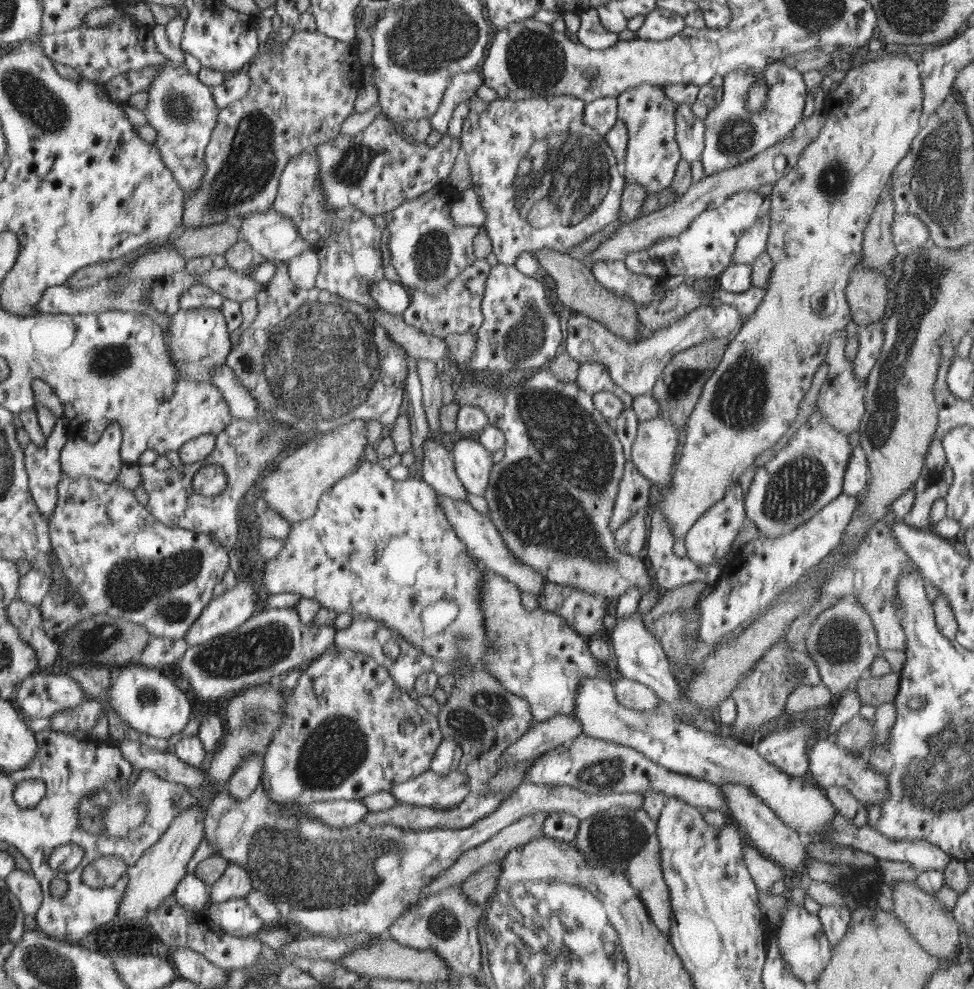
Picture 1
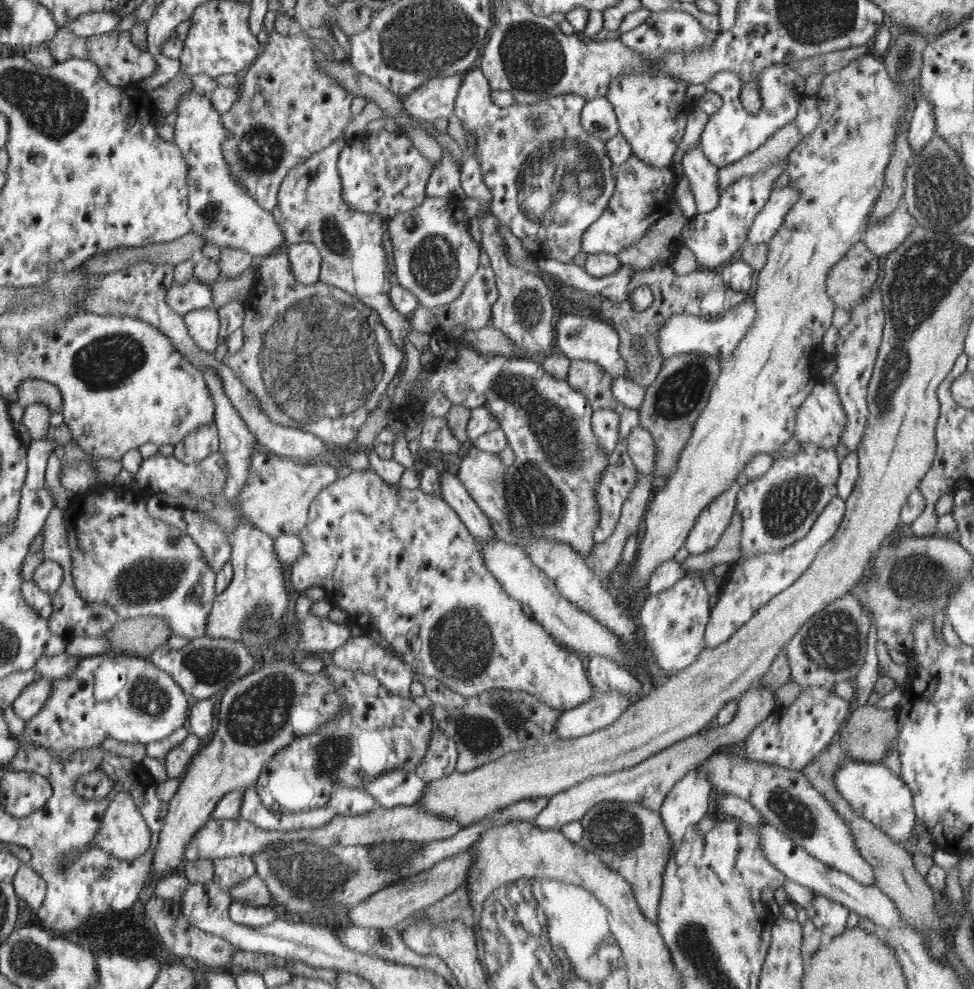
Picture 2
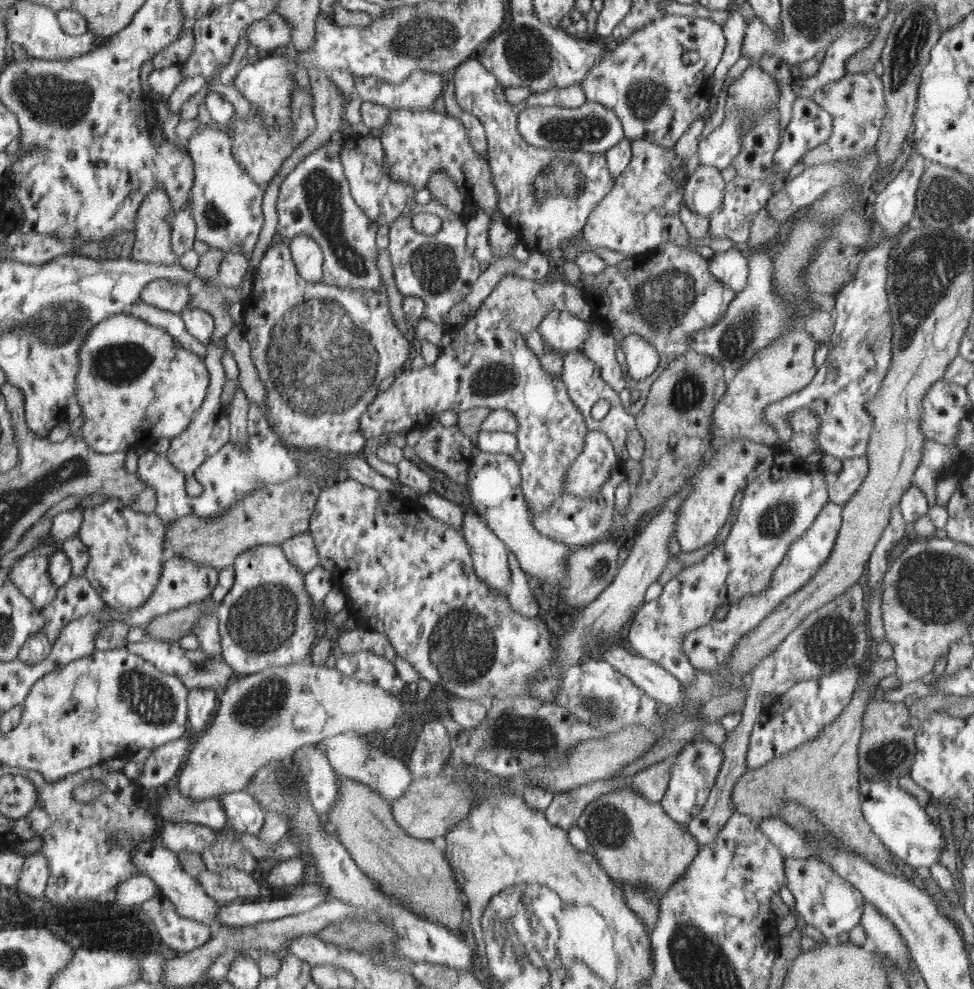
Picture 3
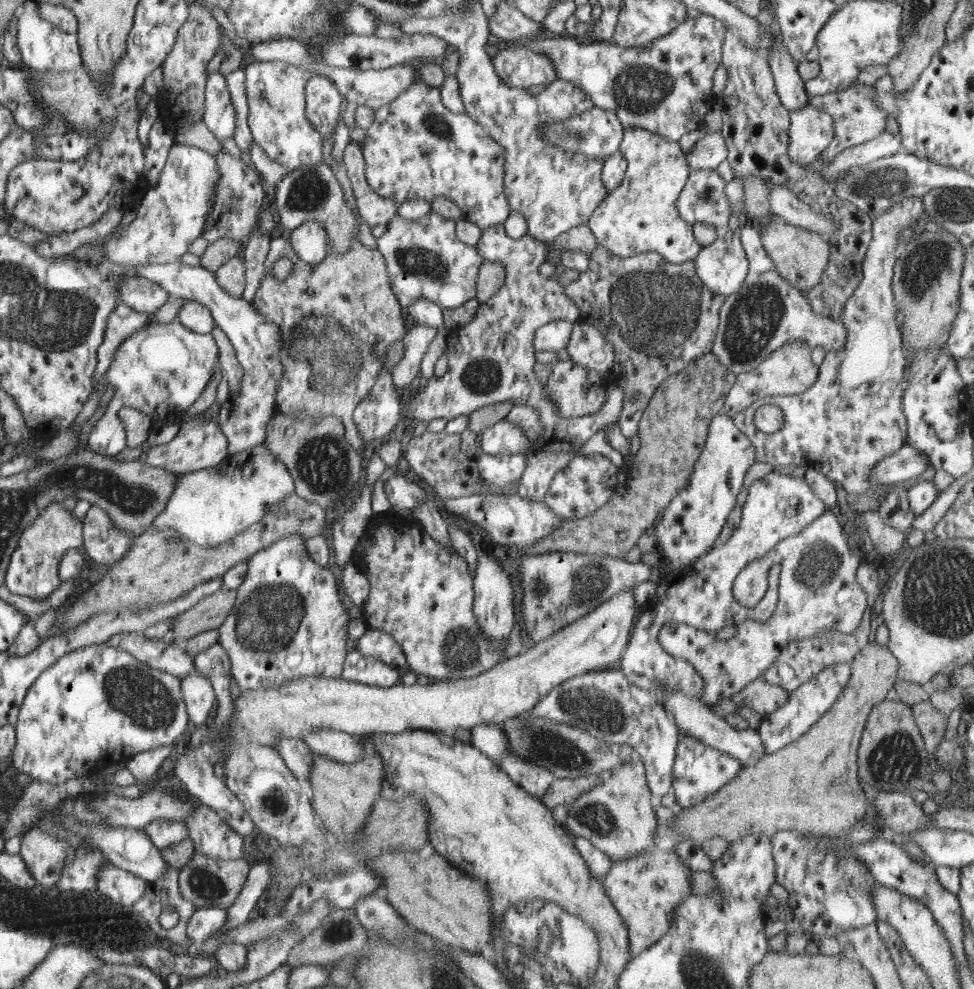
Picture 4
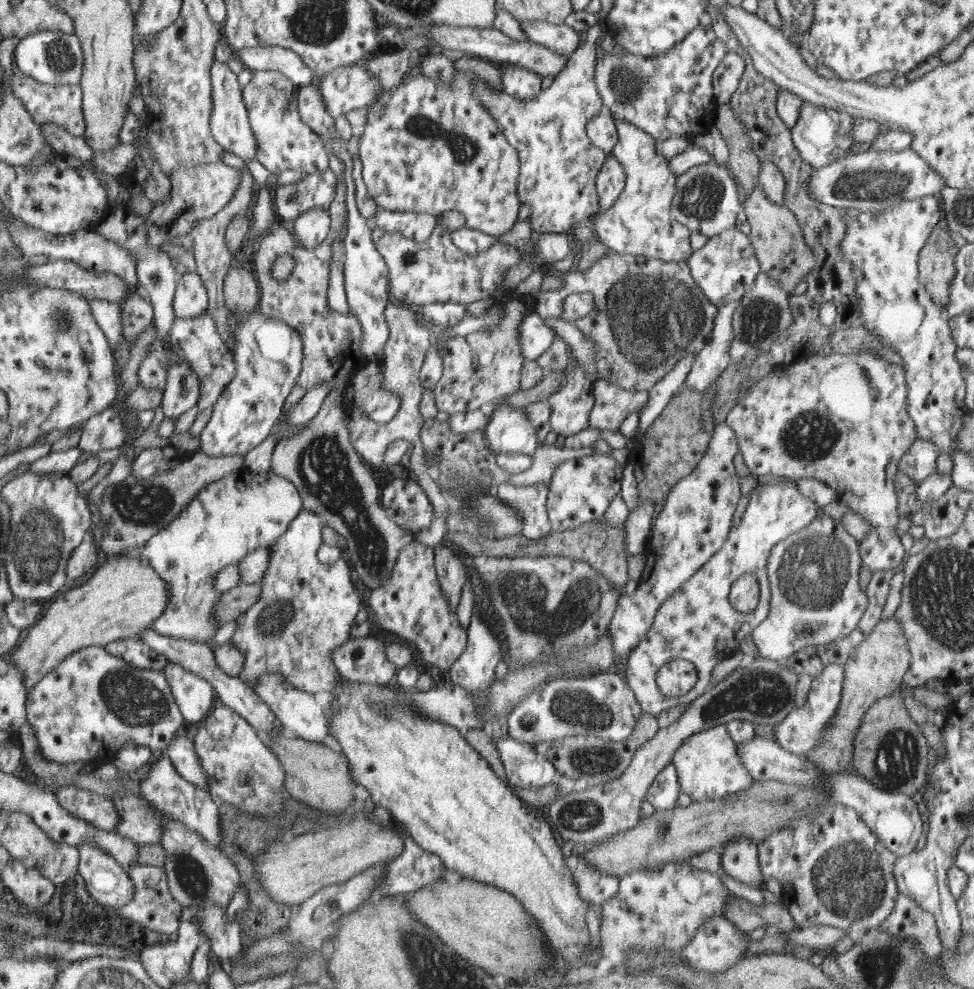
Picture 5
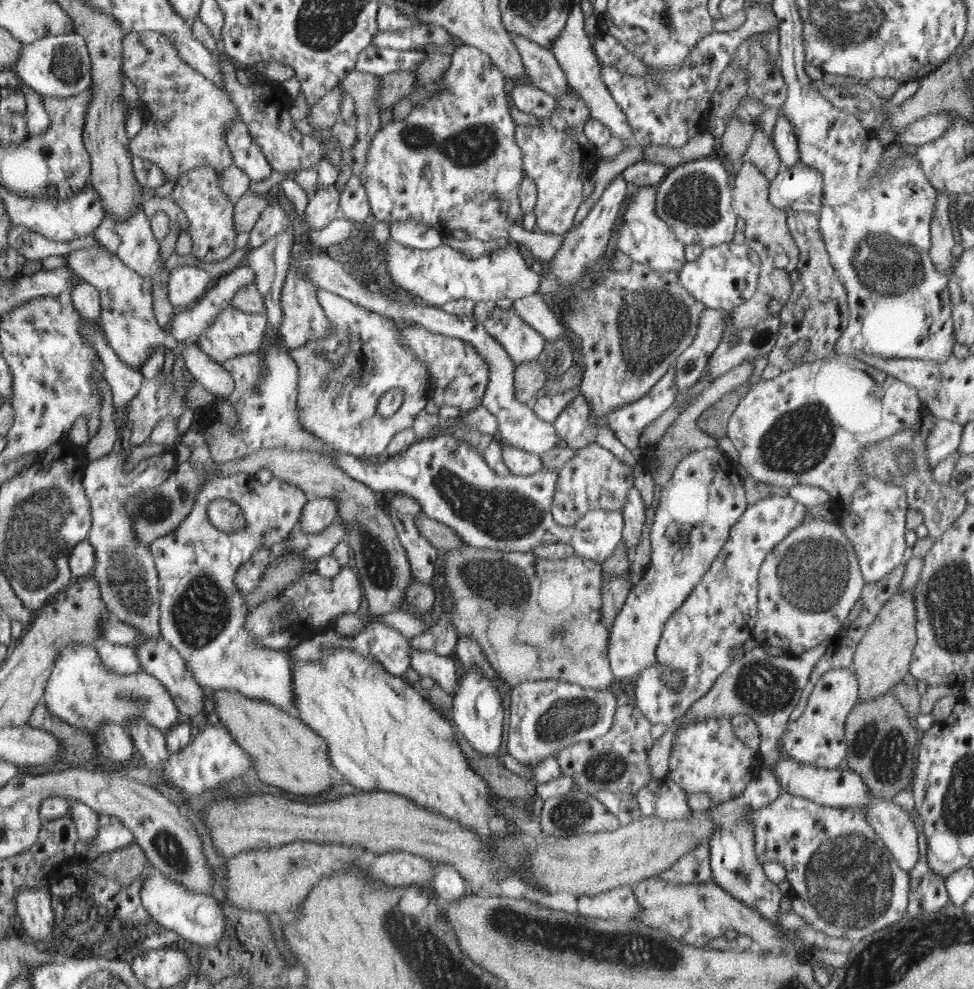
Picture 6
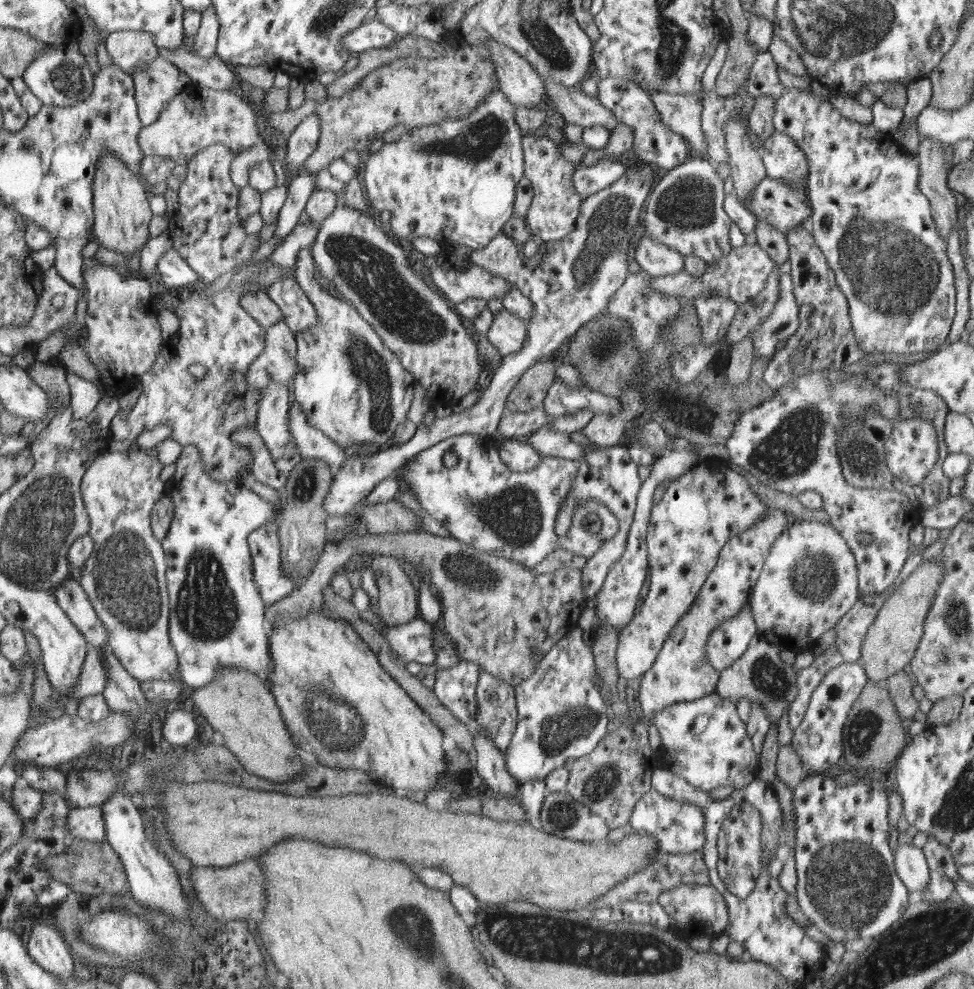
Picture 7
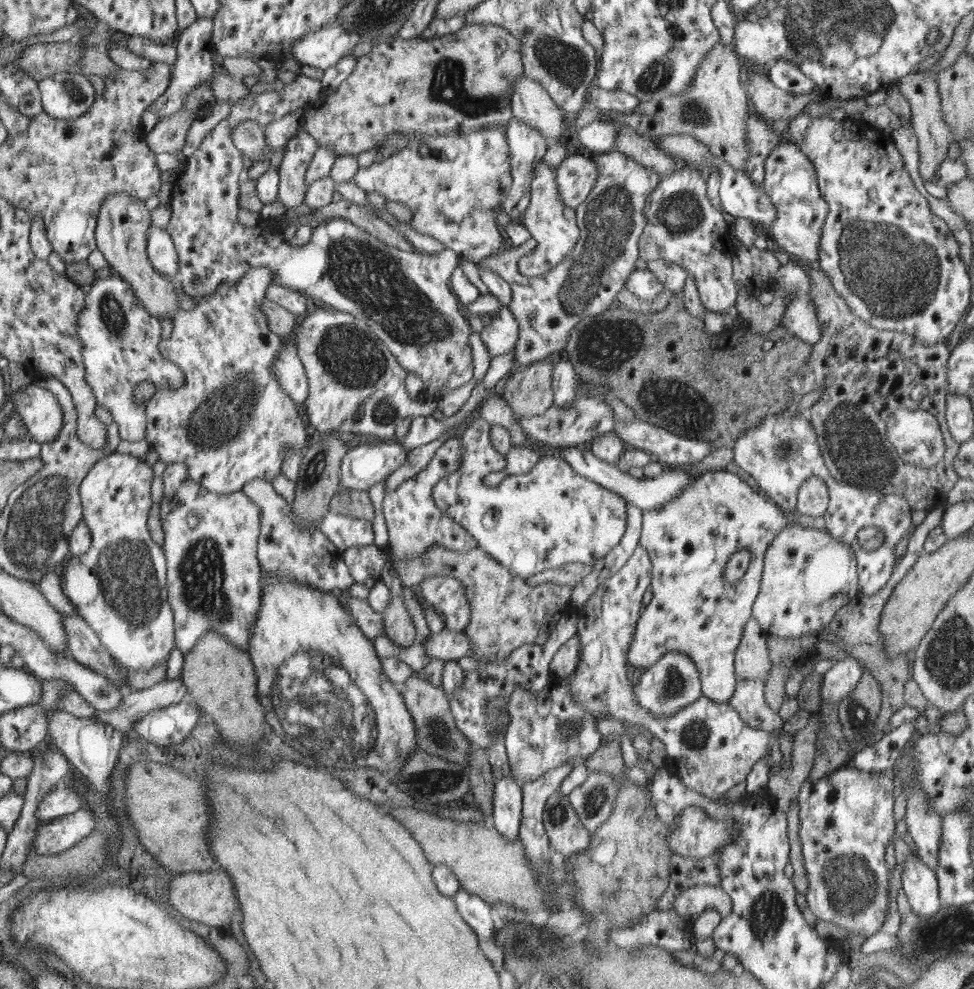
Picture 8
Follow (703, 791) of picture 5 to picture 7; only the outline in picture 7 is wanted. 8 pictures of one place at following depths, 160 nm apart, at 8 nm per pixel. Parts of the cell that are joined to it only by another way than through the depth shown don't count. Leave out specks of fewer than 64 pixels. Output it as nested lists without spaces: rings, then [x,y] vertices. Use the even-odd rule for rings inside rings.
[[[716,693],[701,699],[672,705],[654,718],[646,718],[660,733],[662,749],[658,756],[658,766],[684,778],[695,790],[710,791],[719,786],[734,786],[741,789],[755,779],[759,759],[754,752],[746,725],[737,713],[737,705],[732,699],[725,699]]]

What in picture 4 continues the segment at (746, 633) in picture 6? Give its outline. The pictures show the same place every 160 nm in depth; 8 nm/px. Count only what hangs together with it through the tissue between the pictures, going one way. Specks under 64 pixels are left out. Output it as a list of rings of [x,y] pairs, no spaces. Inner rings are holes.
[[[771,472],[755,480],[748,488],[746,502],[742,505],[742,519],[732,536],[695,563],[669,574],[656,589],[653,599],[645,604],[640,618],[633,625],[632,637],[617,668],[629,676],[631,682],[653,693],[660,705],[665,698],[659,689],[662,686],[675,688],[686,696],[695,696],[704,686],[703,679],[684,658],[668,654],[659,642],[660,630],[666,624],[681,623],[700,631],[716,634],[726,626],[738,626],[748,618],[764,623],[775,612],[779,598],[779,560],[770,567],[767,591],[756,607],[742,607],[734,599],[733,582],[738,573],[752,561],[772,554],[773,548],[782,539],[804,530],[815,518],[822,516],[828,507],[818,498],[804,478],[793,478],[786,474]]]

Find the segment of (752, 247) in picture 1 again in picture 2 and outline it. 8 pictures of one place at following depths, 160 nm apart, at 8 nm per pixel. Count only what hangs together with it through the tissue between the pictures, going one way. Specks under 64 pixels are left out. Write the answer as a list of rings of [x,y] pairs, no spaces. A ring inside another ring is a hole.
[[[788,187],[774,189],[749,228],[746,244],[768,243],[796,201],[798,201],[796,190]]]

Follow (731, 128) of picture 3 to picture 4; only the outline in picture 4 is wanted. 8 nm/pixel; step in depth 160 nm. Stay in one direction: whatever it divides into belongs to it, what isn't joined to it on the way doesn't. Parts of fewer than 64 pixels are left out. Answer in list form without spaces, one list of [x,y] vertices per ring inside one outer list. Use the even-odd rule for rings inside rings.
[[[721,132],[706,133],[686,154],[690,169],[717,169],[727,161],[728,149]]]

